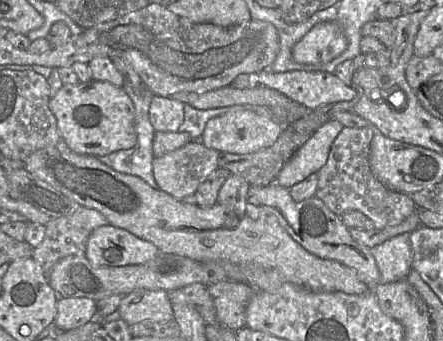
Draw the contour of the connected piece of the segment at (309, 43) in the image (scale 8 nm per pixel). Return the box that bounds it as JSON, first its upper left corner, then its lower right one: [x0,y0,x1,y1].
[292,22,347,64]

